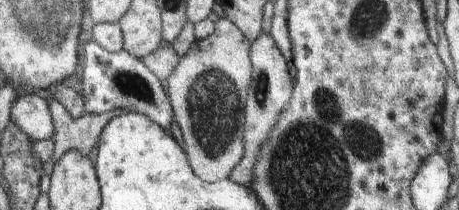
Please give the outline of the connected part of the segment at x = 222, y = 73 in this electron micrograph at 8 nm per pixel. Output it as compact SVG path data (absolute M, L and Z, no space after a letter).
M221 17L214 24L215 32L207 38L196 39L167 78L169 102L185 140L183 148L189 164L195 174L208 183L227 179L243 158L243 110L253 74L249 56L251 40L229 19Z

